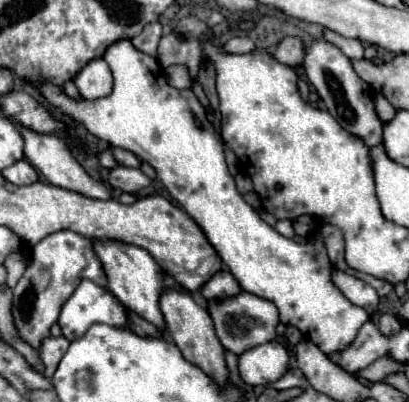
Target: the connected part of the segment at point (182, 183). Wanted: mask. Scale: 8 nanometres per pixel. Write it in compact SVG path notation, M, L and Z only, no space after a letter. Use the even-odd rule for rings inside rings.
M117 41L115 45L111 45L111 49L107 49L103 59L109 63L109 67L113 71L113 79L115 79L113 93L109 97L95 99L95 101L85 101L85 99L75 101L75 99L67 97L65 93L55 93L55 89L47 89L47 85L43 85L43 89L39 89L39 91L45 95L45 99L51 105L55 105L63 113L67 113L73 119L77 119L79 123L83 123L95 137L109 141L113 147L127 149L127 151L135 153L141 161L149 163L157 171L157 179L171 193L171 197L203 229L203 233L207 235L207 239L211 241L211 245L215 247L215 251L219 253L223 263L227 265L227 269L239 281L241 289L275 303L279 309L279 315L281 315L281 323L295 325L307 339L311 339L315 345L319 345L319 349L323 349L323 353L327 353L327 355L347 349L355 341L357 331L369 319L369 315L365 309L347 301L343 297L343 293L339 293L339 289L335 289L335 285L331 281L331 263L329 263L321 235L317 233L317 237L310 237L305 245L295 243L293 239L287 239L281 233L275 233L275 229L269 227L253 211L253 207L245 203L245 199L239 195L235 181L227 169L223 143L221 143L219 135L215 133L213 123L207 119L205 107L199 103L199 99L195 97L192 89L171 87L165 81L165 75L159 67L157 59L147 57L145 53L139 53L131 45L131 41Z

